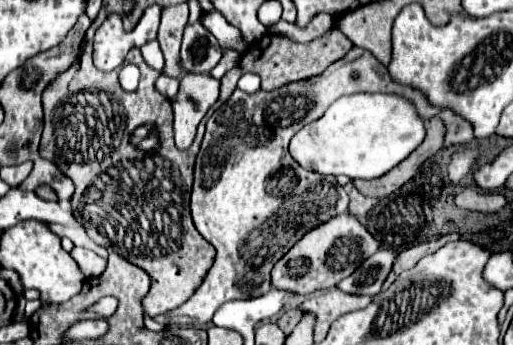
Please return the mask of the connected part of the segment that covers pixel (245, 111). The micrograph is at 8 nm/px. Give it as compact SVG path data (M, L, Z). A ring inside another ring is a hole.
M352 47L342 59L334 61L322 75L310 77L306 81L298 81L294 85L284 85L276 91L258 91L256 95L246 95L236 89L232 97L218 107L206 123L204 141L194 167L194 185L192 185L192 219L198 233L216 249L214 265L208 269L202 285L194 291L194 295L166 315L158 315L156 321L174 321L180 325L204 325L212 321L216 309L230 299L250 299L264 295L270 289L270 269L286 251L290 251L302 235L312 231L314 227L330 221L348 211L348 195L342 185L336 183L332 175L324 177L314 171L306 171L298 167L298 163L288 153L288 143L298 129L306 123L312 123L324 115L324 111L340 97L352 93L392 93L398 97L406 97L414 107L422 95L414 89L406 89L402 85L394 85L390 81L384 65L374 59L372 53L360 47Z

